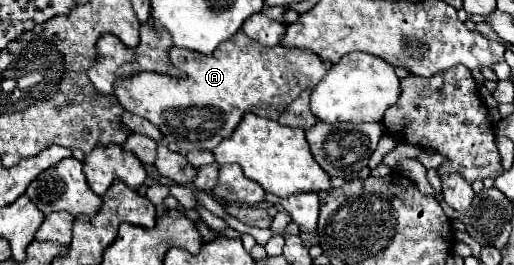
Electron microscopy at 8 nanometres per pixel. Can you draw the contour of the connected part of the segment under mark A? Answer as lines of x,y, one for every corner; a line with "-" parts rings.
244,31
220,43
212,57
172,47
170,59
186,73
186,79
138,73
136,77
120,79
114,95
126,111
152,121
178,151
212,151
222,139
234,133
246,113
278,119
288,103
302,91
312,89
332,67
330,61
320,61
320,57
306,49
284,49
282,45
260,47

